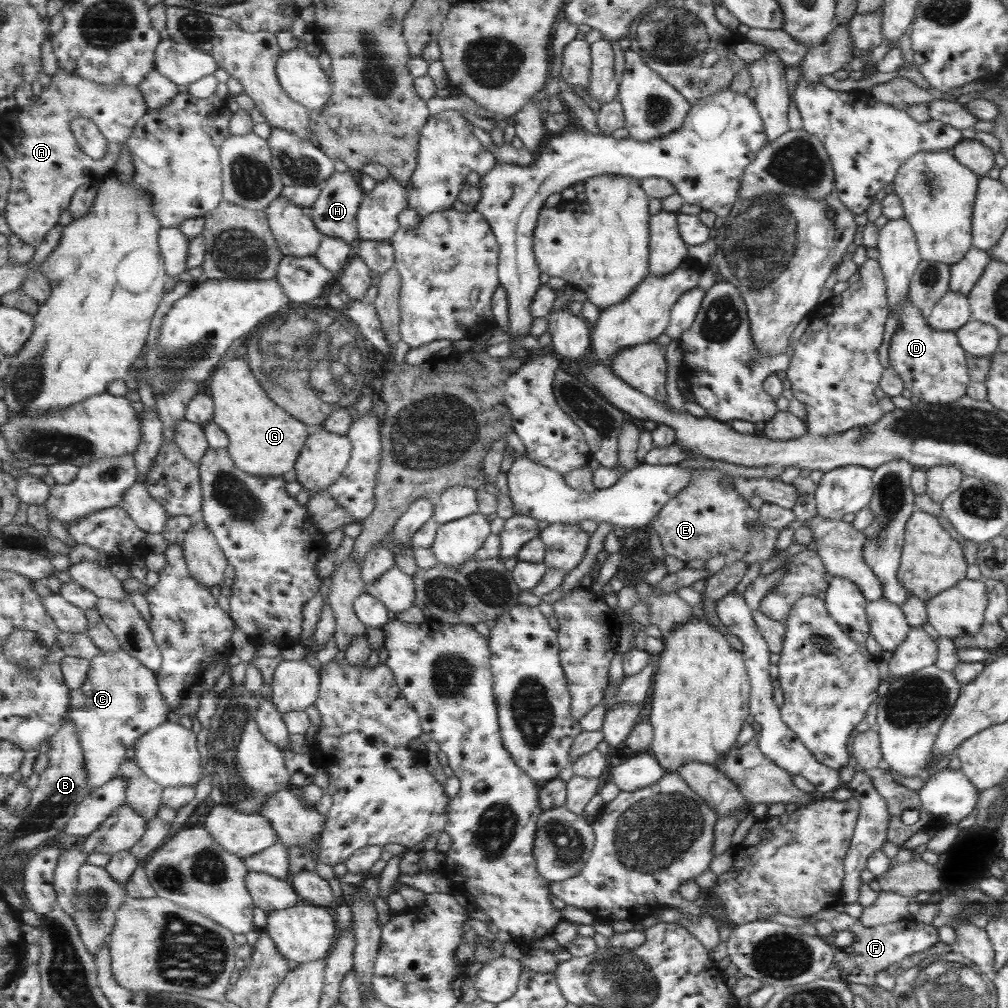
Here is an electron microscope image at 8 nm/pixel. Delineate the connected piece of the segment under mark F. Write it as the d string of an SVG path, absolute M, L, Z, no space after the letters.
M832 908L822 909L815 915L808 917L809 922L815 924L818 920L827 920L832 928L849 930L854 933L854 943L848 948L838 948L834 952L834 961L838 963L840 978L847 984L865 984L874 990L875 976L880 971L886 971L894 963L904 963L906 958L936 947L940 943L938 928L932 924L914 921L912 917L904 917L890 924L876 924L867 928L859 918L852 917L846 912L838 912Z

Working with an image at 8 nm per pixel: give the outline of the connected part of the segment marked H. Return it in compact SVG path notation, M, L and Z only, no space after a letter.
M351 170L346 172L336 171L324 182L322 185L322 194L320 194L318 201L313 206L313 219L325 236L344 238L348 244L357 247L361 240L359 212L366 198L364 193L366 192L362 188L362 184L354 178Z

